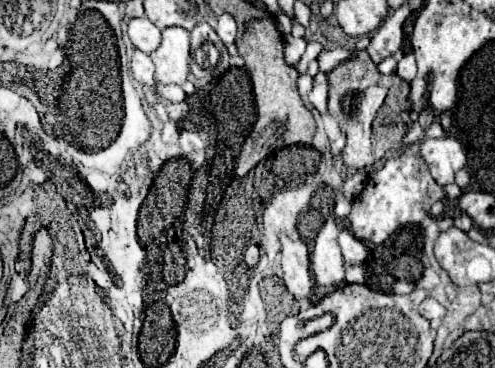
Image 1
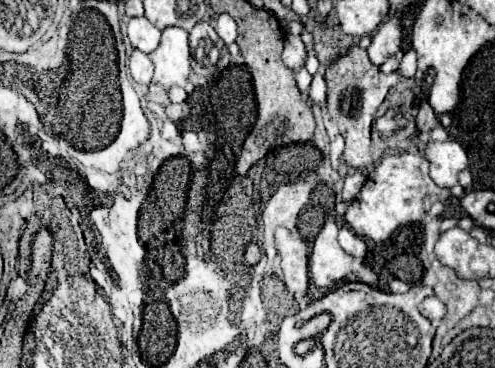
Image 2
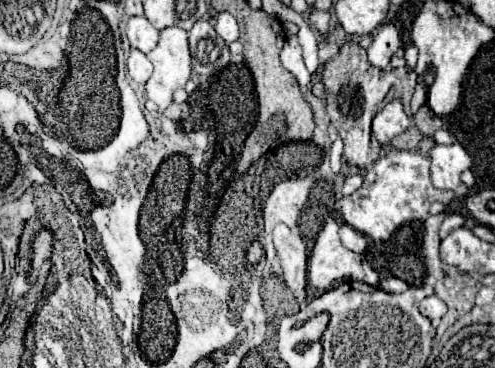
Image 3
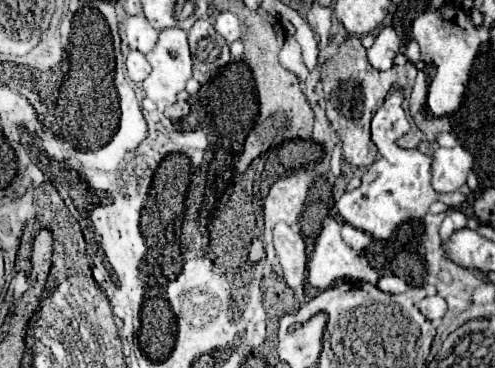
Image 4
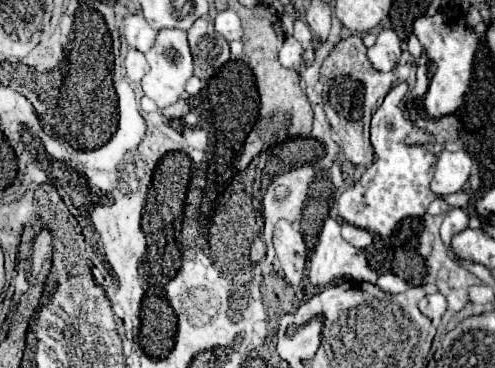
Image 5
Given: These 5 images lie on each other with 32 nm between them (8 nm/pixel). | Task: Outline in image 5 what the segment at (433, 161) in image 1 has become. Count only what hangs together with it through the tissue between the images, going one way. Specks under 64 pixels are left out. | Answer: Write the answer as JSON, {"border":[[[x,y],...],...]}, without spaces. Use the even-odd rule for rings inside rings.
{"border":[[[442,150],[438,154],[436,172],[434,172],[434,178],[430,182],[430,190],[438,198],[460,192],[462,184],[470,176],[470,168],[472,168],[472,160],[464,150],[456,150],[456,152]]]}

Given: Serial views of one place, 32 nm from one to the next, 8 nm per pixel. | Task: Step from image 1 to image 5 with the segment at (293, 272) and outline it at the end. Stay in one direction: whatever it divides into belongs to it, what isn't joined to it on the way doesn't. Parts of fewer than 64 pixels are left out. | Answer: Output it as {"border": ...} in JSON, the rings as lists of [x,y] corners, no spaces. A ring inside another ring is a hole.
{"border":[[[278,220],[274,226],[274,248],[278,260],[284,260],[284,272],[300,272],[306,268],[306,244],[298,232],[294,232],[288,220]]]}

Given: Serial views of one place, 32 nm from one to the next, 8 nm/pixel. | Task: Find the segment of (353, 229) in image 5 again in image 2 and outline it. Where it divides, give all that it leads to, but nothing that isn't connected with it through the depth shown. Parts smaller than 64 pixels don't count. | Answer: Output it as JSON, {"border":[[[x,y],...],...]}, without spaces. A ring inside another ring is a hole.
{"border":[[[342,226],[340,228],[340,246],[352,254],[352,256],[366,256],[367,245],[364,242],[364,238],[360,238],[358,234],[354,234],[348,226]]]}

